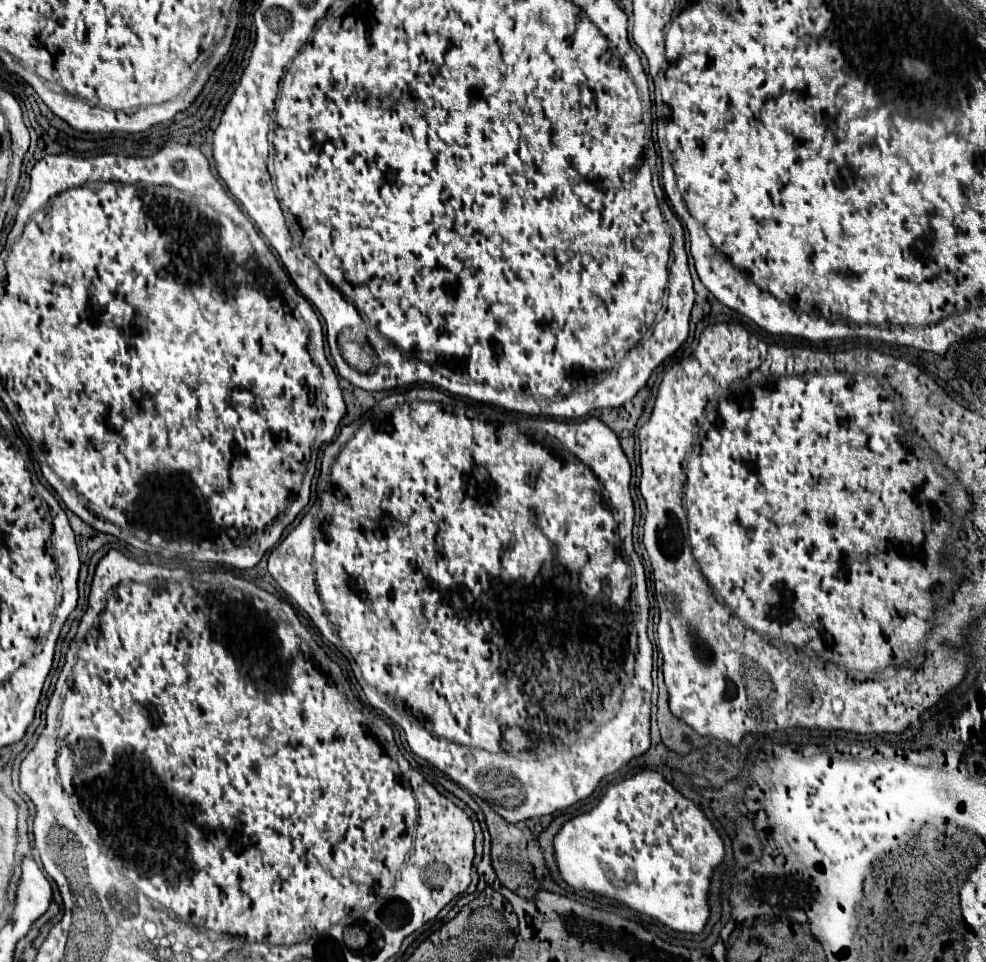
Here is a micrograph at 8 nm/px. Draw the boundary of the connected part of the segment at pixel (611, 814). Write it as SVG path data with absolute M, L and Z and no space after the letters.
M643 769L637 775L611 785L589 813L569 819L559 829L553 839L553 851L561 879L571 889L615 899L681 933L701 933L705 929L711 915L711 877L725 861L723 837L707 815L655 769Z

